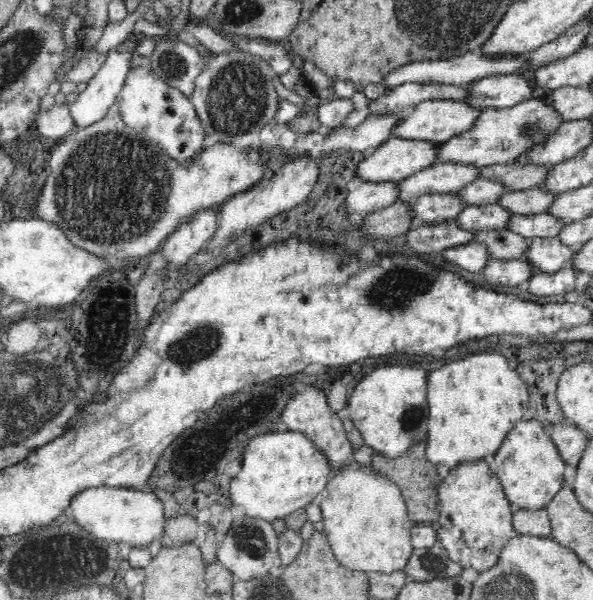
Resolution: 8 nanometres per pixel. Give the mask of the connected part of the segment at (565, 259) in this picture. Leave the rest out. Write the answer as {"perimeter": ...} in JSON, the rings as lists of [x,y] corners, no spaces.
{"perimeter":[[[534,237],[530,240],[530,248],[528,248],[525,256],[536,265],[537,272],[555,273],[571,265],[574,256],[576,256],[576,252],[577,250],[574,250],[574,247],[564,244],[560,237]]]}

